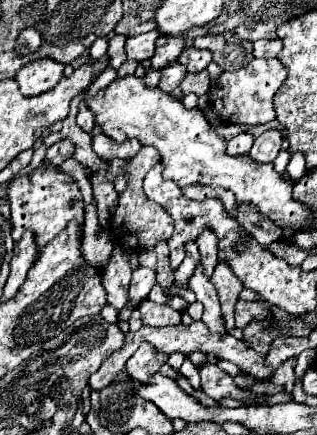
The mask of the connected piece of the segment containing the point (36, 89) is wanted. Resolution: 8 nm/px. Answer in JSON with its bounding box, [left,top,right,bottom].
[16,59,64,97]

